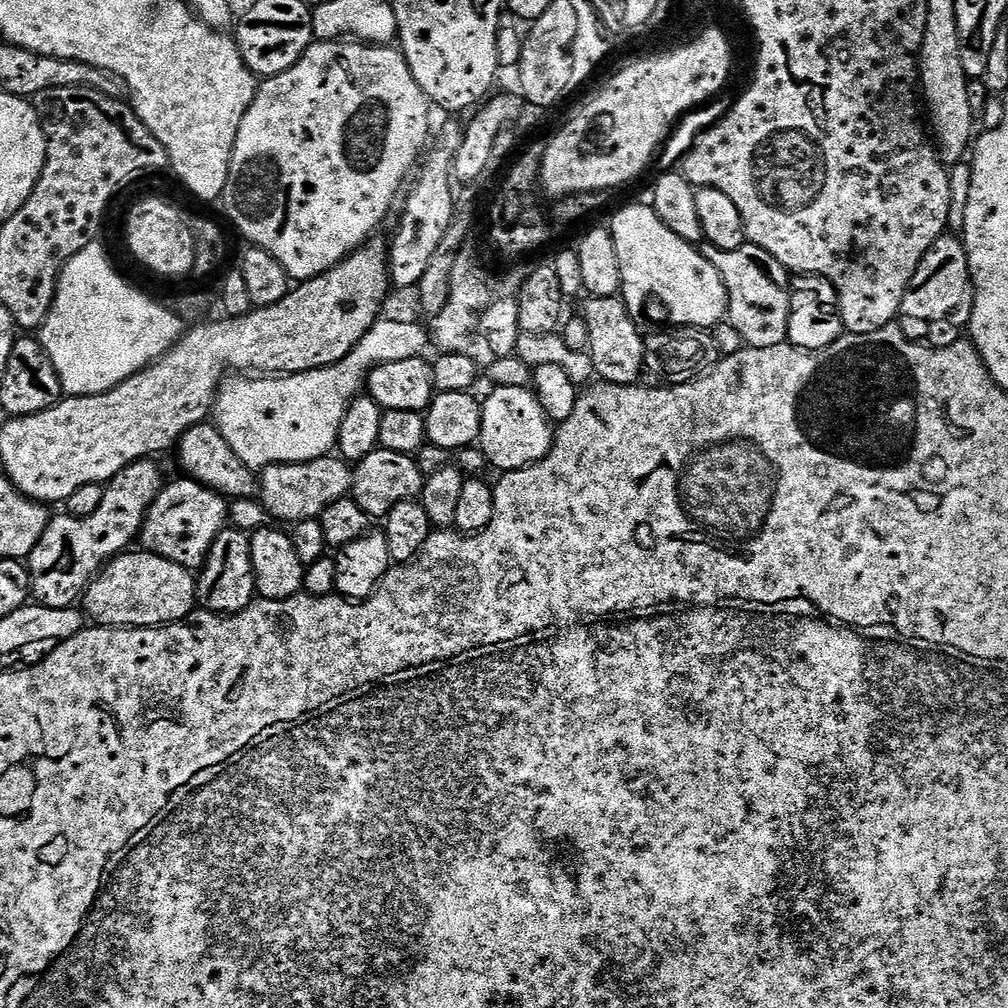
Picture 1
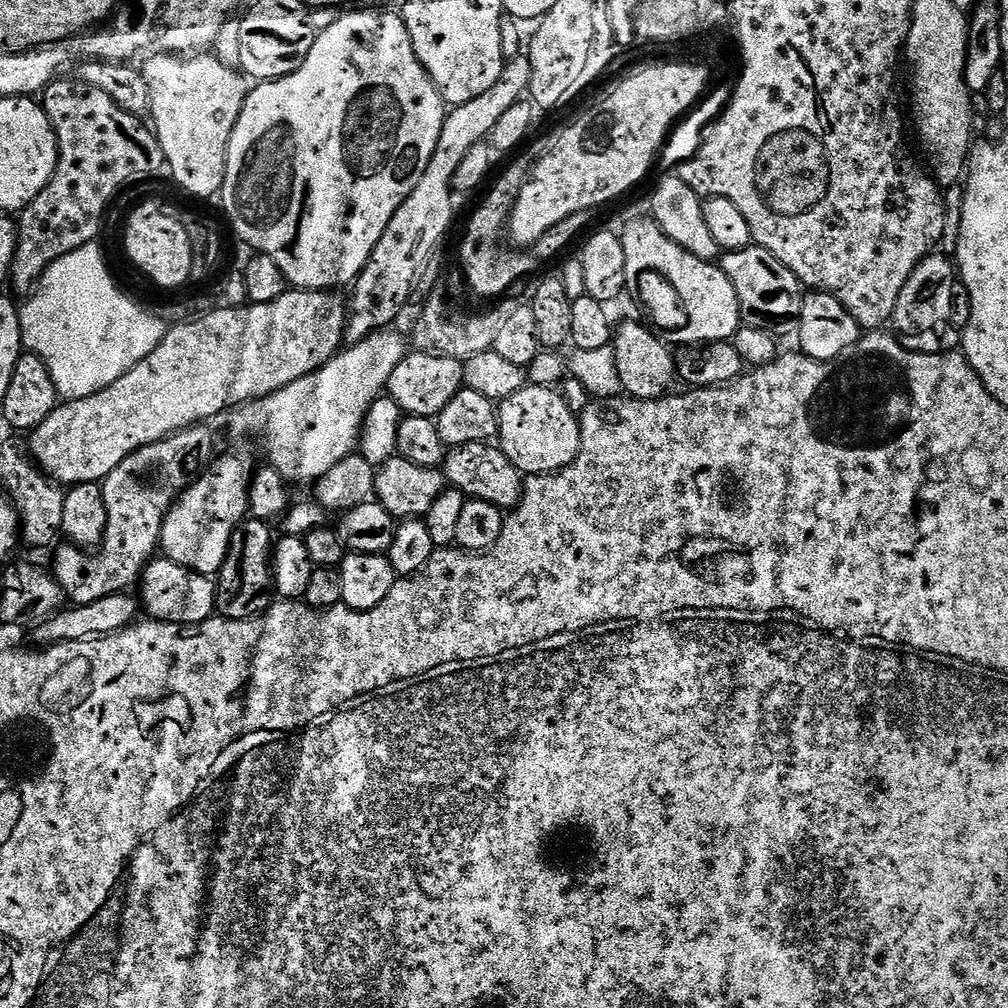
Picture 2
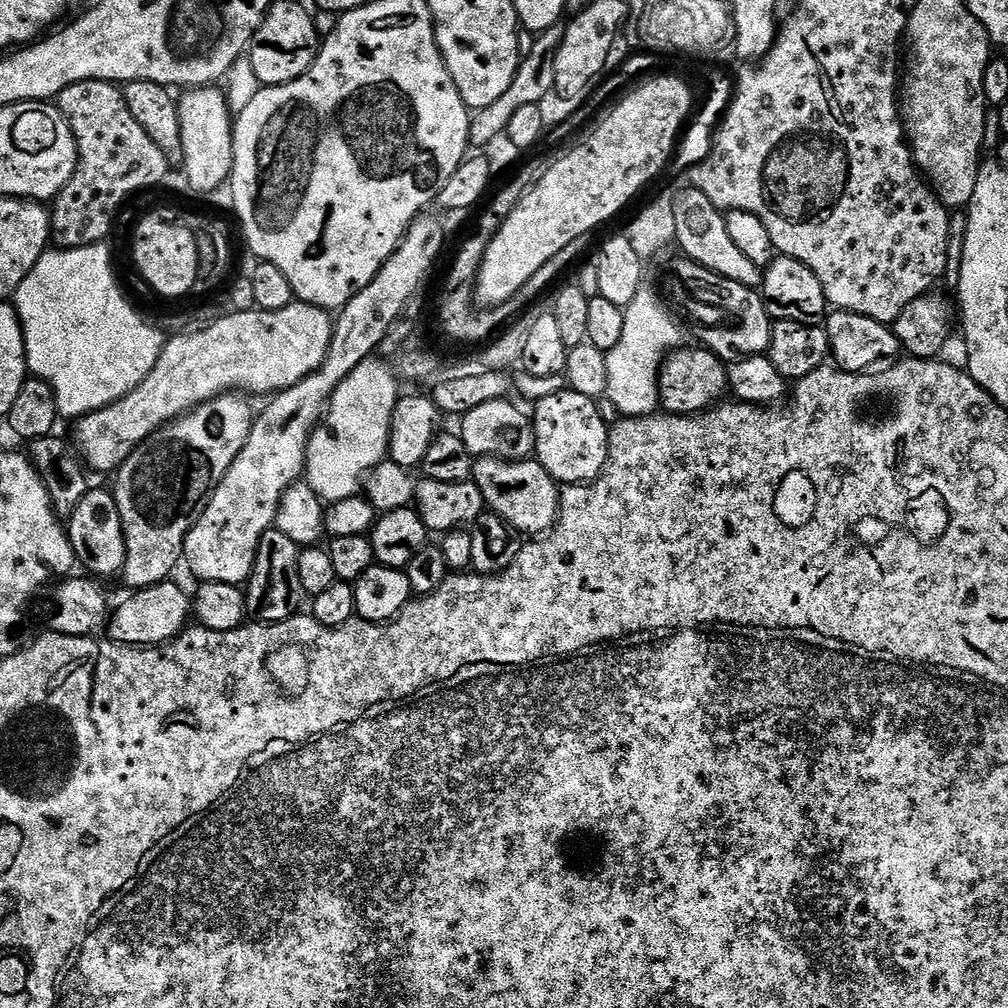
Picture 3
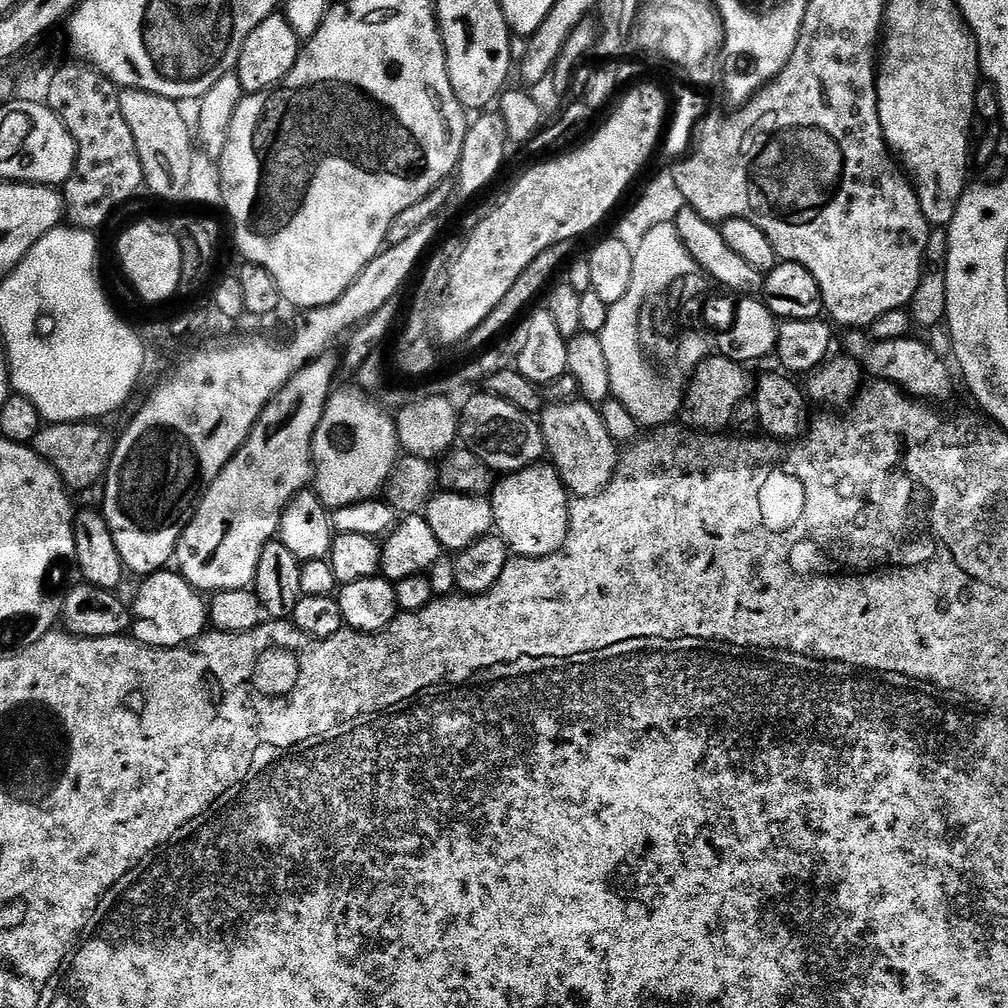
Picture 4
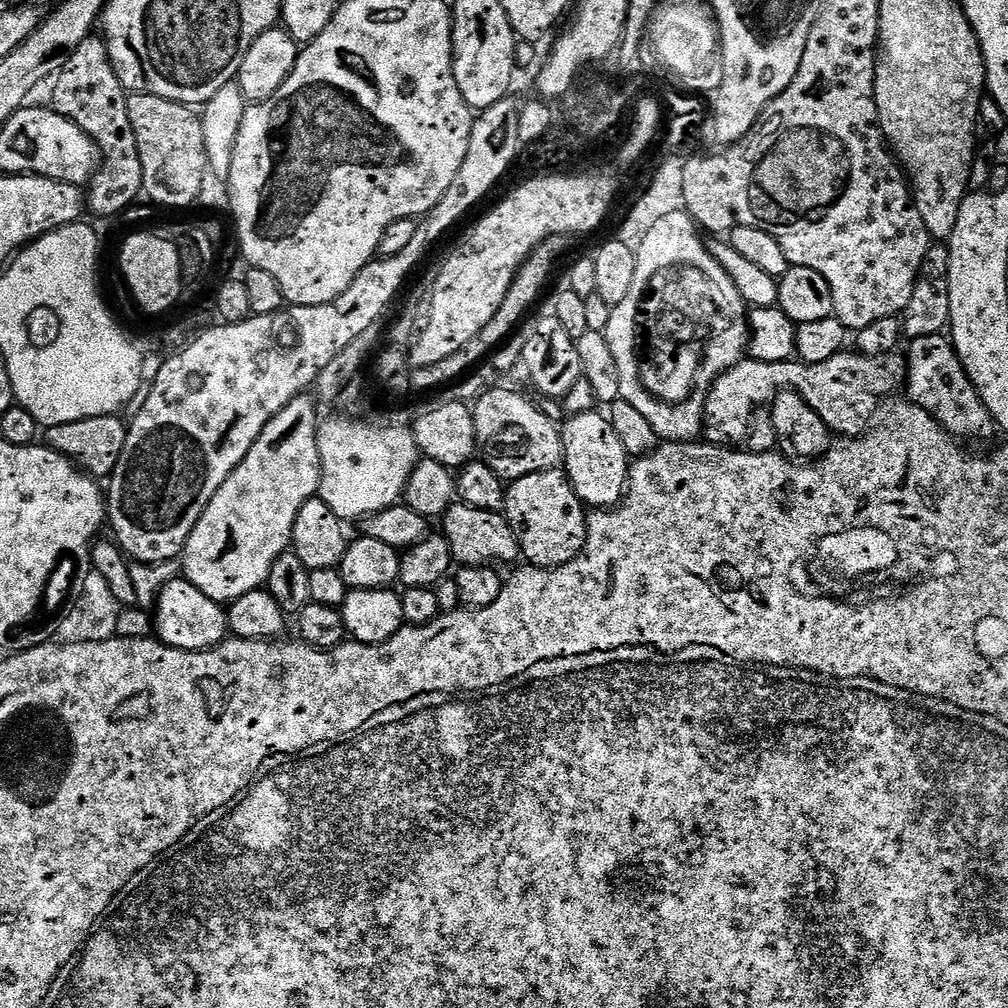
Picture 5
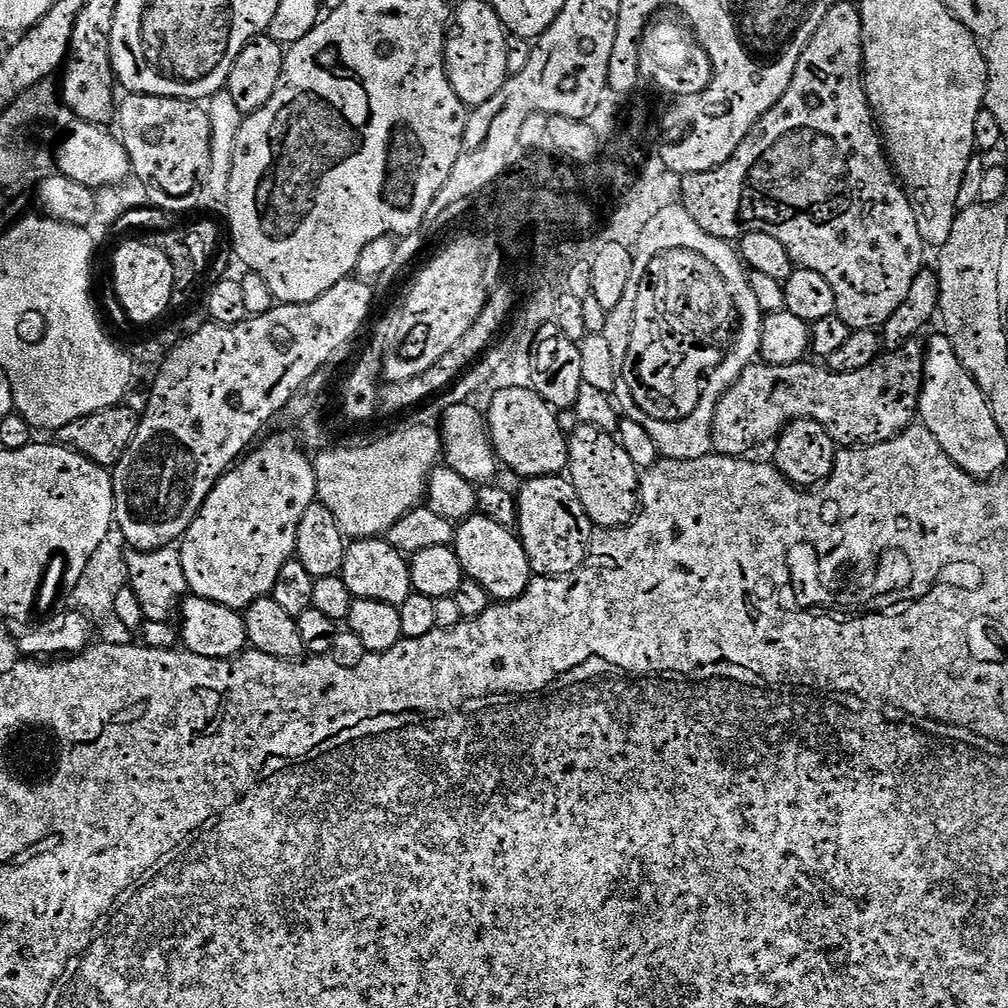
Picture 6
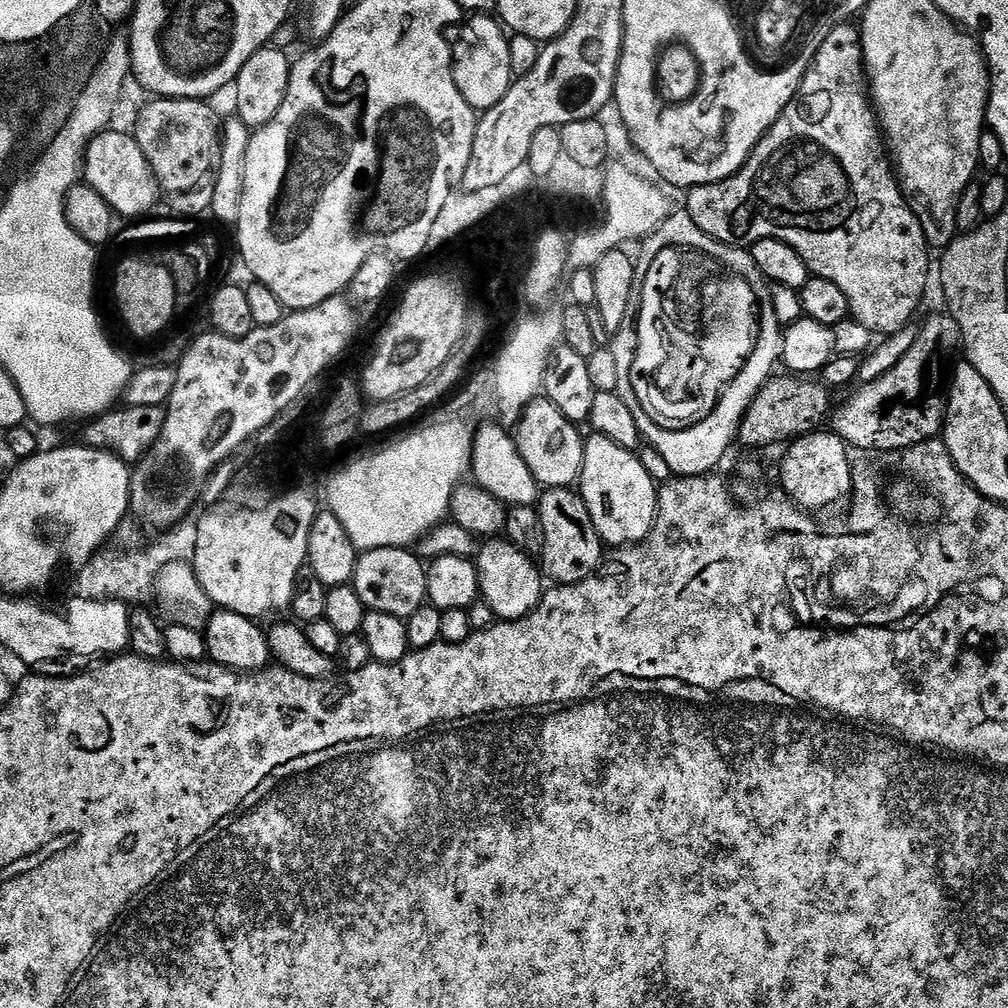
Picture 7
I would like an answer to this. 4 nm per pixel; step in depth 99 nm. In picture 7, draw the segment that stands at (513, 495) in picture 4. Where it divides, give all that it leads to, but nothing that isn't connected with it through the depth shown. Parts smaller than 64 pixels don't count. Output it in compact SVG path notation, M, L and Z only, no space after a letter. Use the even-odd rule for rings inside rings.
M550 488L541 491L538 496L538 511L542 531L545 534L542 555L543 575L557 585L577 584L595 576L605 559L606 548L599 534L594 530L590 510L586 510L586 502L579 491L572 488Z

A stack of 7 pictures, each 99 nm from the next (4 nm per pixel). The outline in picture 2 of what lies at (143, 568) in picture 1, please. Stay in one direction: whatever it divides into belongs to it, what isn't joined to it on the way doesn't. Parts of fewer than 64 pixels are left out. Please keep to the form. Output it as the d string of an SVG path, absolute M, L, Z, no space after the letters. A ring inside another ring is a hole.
M153 559L144 568L144 574L138 581L139 588L139 603L153 620L164 620L168 624L201 624L217 615L216 580L178 566L173 560Z

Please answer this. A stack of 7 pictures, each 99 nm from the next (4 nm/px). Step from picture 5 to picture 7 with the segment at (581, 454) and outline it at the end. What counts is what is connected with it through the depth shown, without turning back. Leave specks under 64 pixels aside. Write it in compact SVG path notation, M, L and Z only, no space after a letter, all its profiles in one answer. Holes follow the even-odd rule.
M592 434L584 441L584 457L578 491L590 510L594 530L601 541L613 549L640 544L652 533L656 521L658 484L646 472L639 455L624 449L610 438Z

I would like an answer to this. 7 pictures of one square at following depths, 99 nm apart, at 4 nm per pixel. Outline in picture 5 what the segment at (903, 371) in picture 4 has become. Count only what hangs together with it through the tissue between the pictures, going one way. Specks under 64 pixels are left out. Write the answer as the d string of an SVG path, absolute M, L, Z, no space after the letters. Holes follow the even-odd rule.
M944 334L925 336L922 343L911 346L913 348L906 355L906 388L908 384L911 403L926 409L953 438L977 436L980 440L986 439L994 431L994 421L956 355L951 339Z

